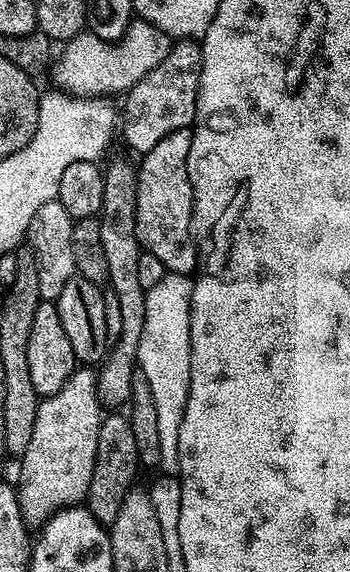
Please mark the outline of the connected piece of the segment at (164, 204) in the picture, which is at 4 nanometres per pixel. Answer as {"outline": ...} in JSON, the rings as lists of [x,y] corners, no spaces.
{"outline":[[[183,127],[174,133],[170,133],[166,137],[162,137],[162,141],[158,141],[158,145],[154,145],[154,149],[143,152],[142,158],[144,159],[138,166],[136,171],[136,208],[135,208],[135,228],[136,243],[141,248],[150,253],[154,253],[154,257],[158,257],[158,261],[162,261],[165,272],[173,275],[187,275],[191,276],[198,267],[198,248],[192,230],[192,182],[188,180],[188,158],[190,157],[190,145],[192,144],[192,127]]]}

